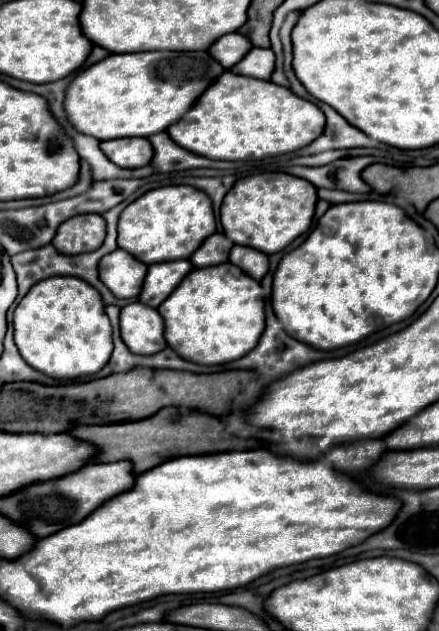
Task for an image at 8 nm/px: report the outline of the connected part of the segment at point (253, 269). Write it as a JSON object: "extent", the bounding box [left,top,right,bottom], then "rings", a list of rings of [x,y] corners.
{"extent":[231,245,269,279],"rings":[[[233,245],[231,249],[231,259],[233,265],[243,267],[243,271],[247,271],[253,279],[261,279],[267,269],[269,269],[269,257],[261,251],[255,251],[251,247],[243,247],[243,245]]]}

